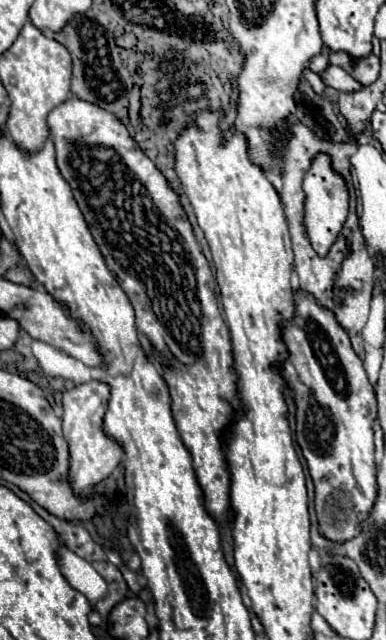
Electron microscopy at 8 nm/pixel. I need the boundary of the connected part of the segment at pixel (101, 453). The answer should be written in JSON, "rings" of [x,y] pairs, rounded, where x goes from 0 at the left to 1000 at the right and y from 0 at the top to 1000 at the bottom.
{"rings":[[[228,595],[166,614],[161,667],[166,683],[181,695],[181,752],[197,770],[233,770],[244,758],[275,748],[316,720],[321,702],[311,698],[311,692],[301,692],[301,686],[280,686],[280,680],[269,680],[264,673],[280,623],[285,623],[285,605],[269,595]]]}

